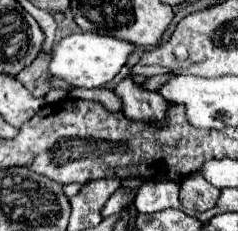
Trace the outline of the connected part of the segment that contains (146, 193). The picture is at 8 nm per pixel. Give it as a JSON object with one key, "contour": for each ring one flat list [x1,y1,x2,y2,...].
{"contour":[[144,182,136,194,134,206,138,212,160,212,164,208,178,208,186,212,186,208,178,202,180,184,176,182]]}

